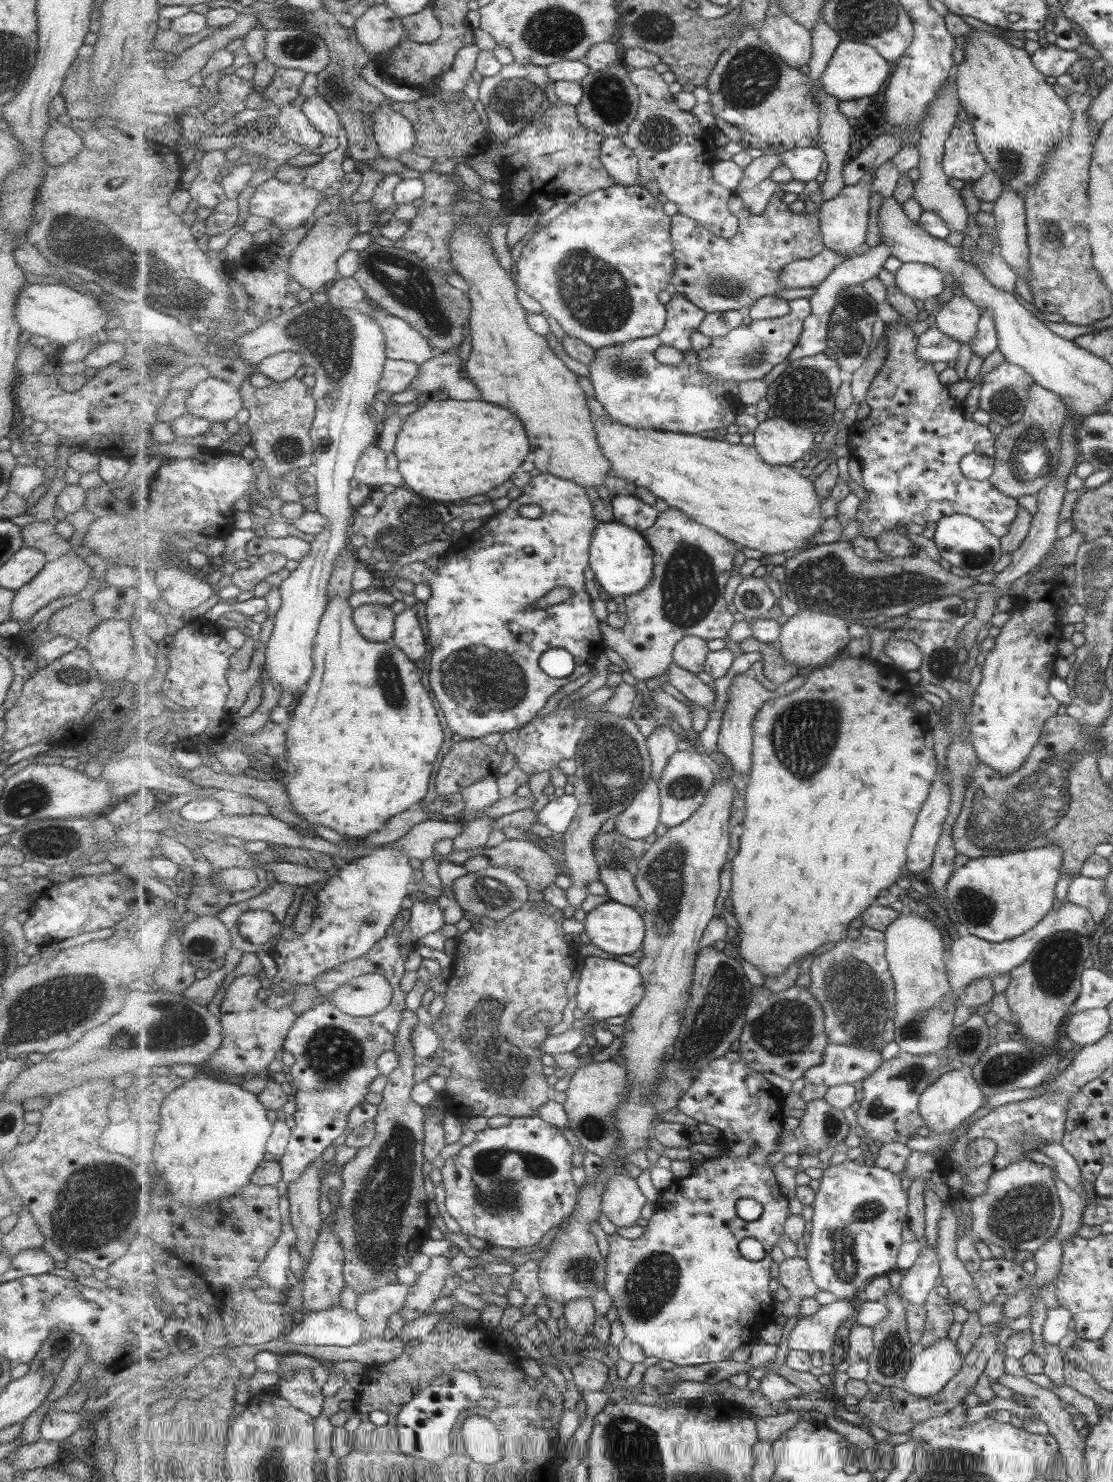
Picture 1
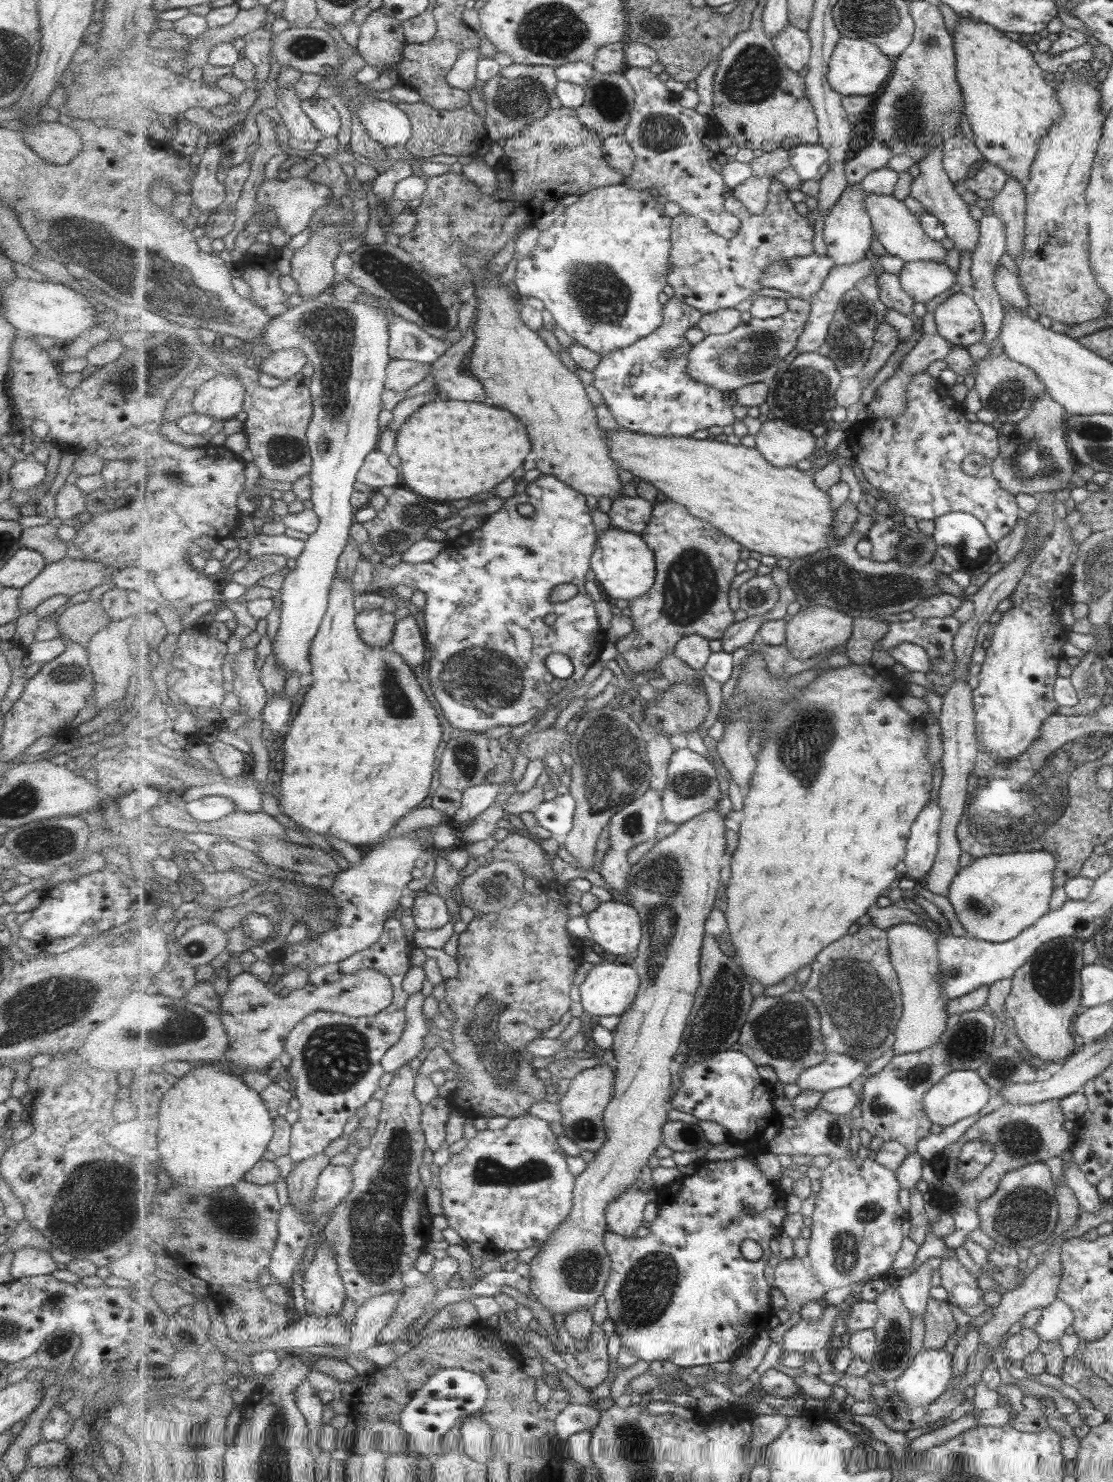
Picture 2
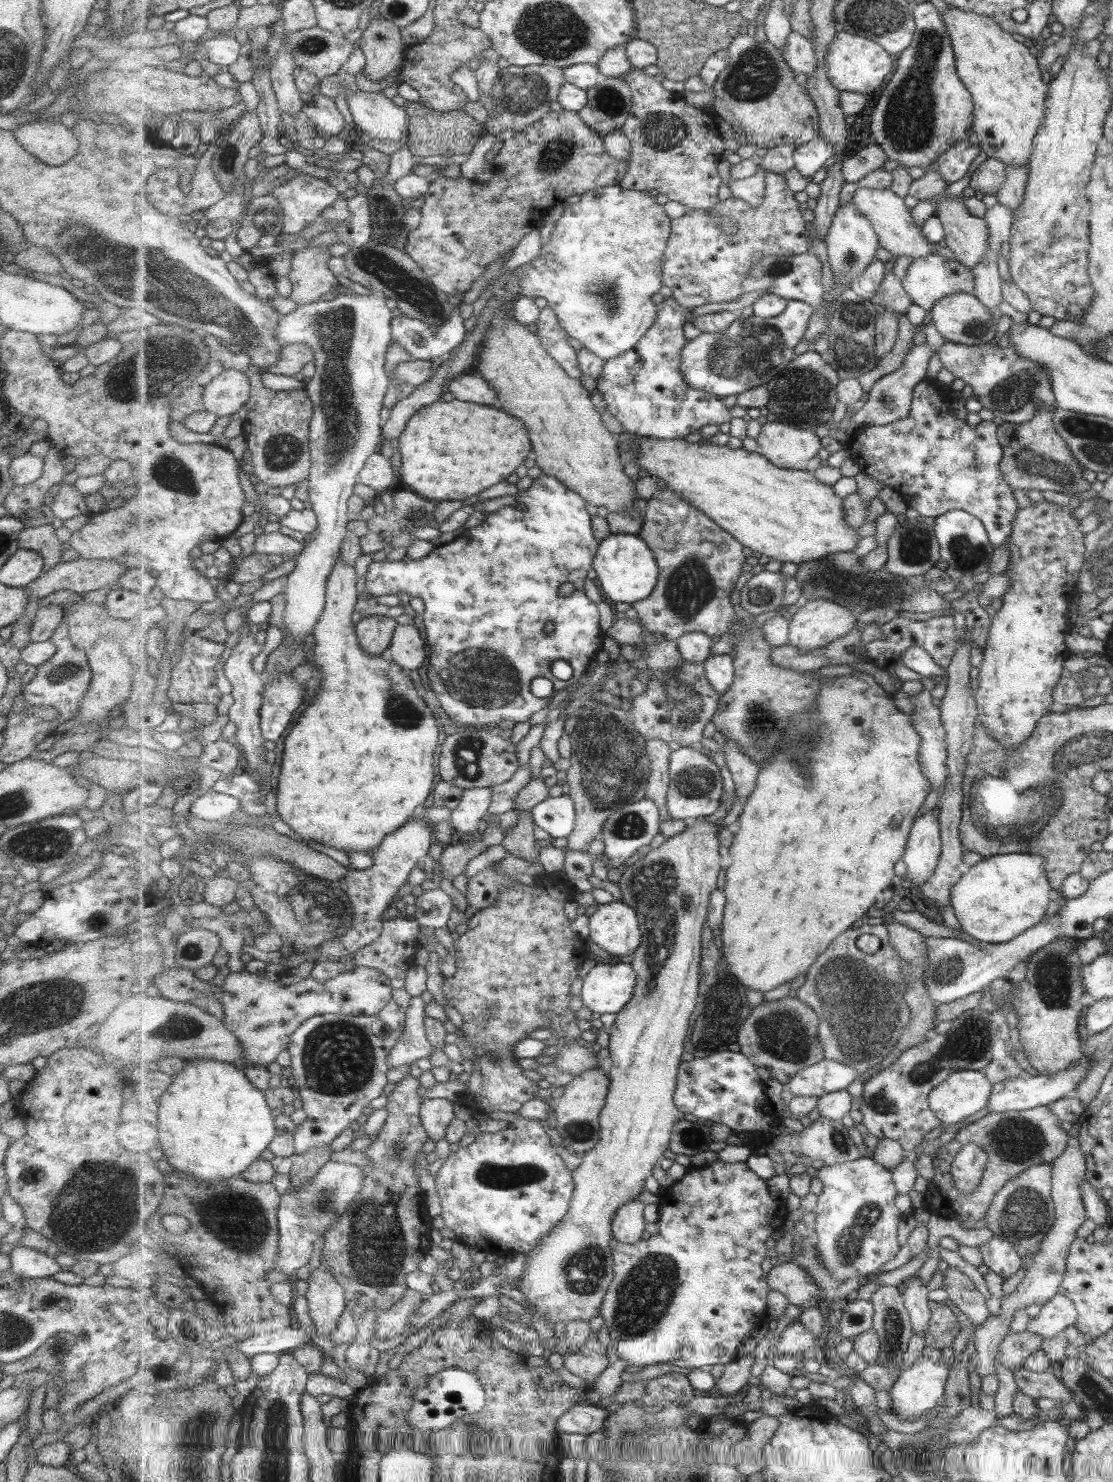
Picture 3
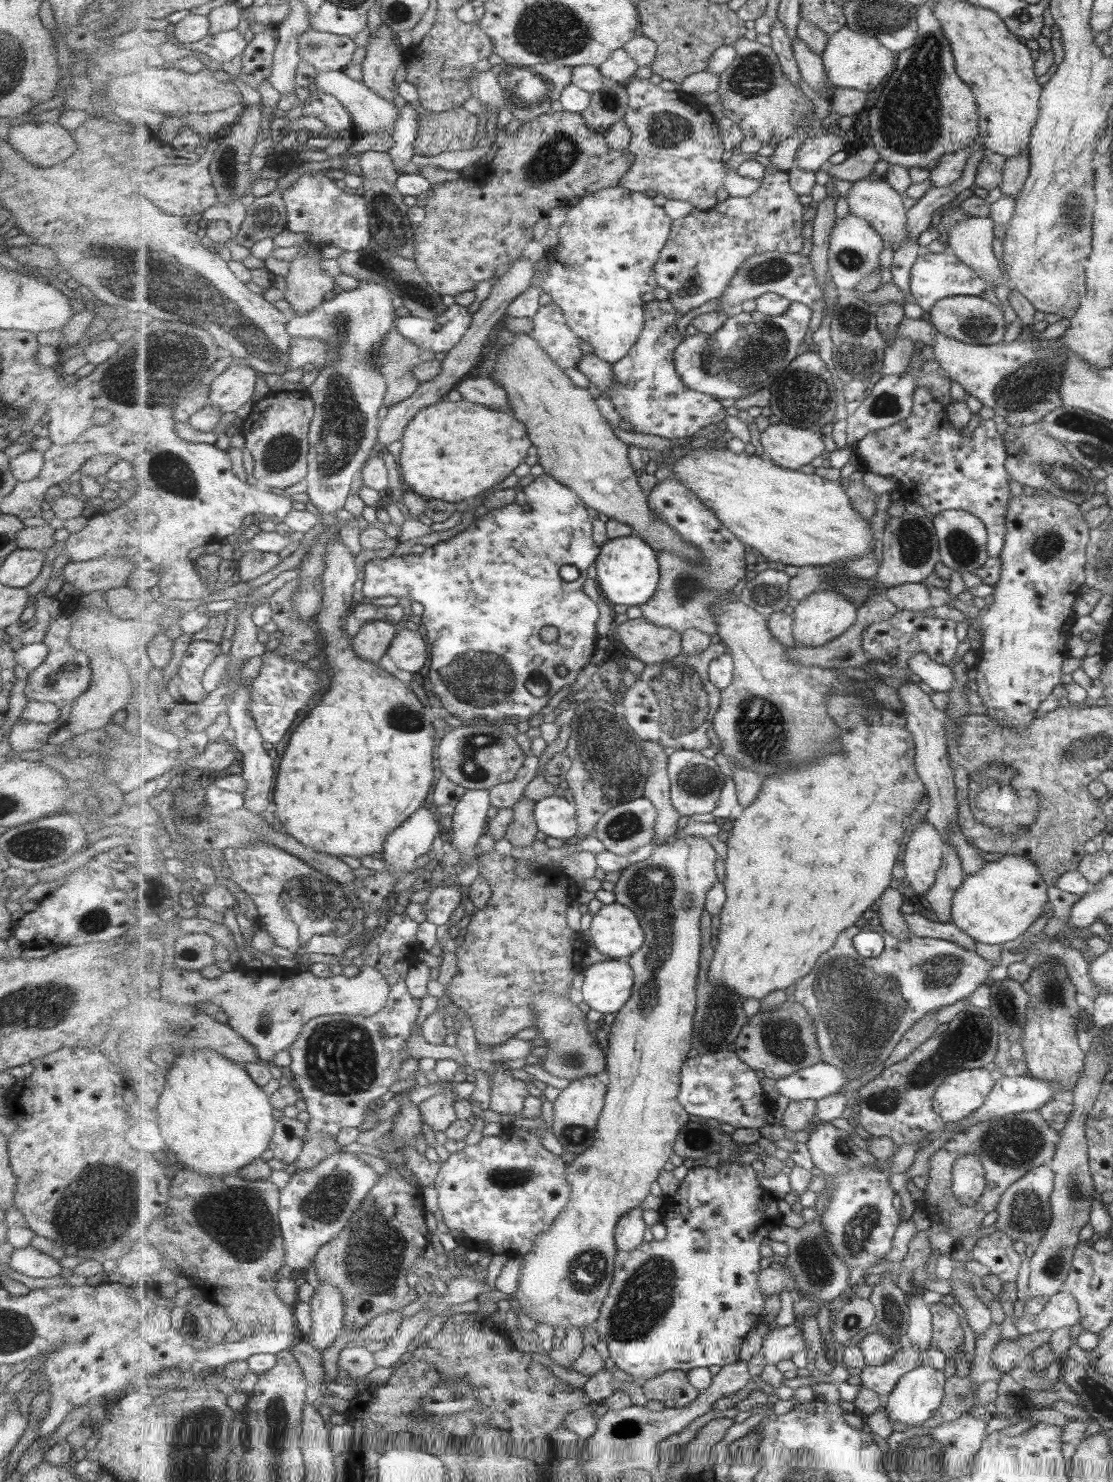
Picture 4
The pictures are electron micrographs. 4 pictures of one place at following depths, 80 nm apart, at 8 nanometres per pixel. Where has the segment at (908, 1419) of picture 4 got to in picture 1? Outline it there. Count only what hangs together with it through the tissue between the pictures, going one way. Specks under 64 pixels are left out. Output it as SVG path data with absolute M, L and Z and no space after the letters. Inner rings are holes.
M948 1337L940 1338L916 1355L903 1389L923 1398L940 1393L960 1372L963 1360L957 1342Z

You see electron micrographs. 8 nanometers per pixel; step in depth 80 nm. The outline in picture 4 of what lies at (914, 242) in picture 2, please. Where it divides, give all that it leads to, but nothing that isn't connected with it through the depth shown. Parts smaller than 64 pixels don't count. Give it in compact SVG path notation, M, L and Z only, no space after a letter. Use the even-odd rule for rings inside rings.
M864 178L853 182L847 192L849 210L854 215L868 220L877 232L881 234L886 246L890 246L895 252L902 248L904 241L908 238L908 209L905 208L904 196L895 190L883 178L878 181Z

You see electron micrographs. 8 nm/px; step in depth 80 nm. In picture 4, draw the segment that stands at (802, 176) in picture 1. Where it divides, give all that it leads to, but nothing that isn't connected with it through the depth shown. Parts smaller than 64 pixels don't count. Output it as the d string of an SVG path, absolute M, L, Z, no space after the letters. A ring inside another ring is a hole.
M827 131L813 140L805 140L797 151L796 166L811 172L825 169L833 154L845 150L845 140L842 137L843 134L833 135L833 132Z

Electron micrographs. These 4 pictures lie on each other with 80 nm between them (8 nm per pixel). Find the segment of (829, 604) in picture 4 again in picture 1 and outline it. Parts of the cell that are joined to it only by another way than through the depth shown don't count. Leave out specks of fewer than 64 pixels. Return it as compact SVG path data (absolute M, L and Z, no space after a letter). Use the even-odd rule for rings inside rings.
M809 610L799 611L782 625L782 631L778 638L780 651L787 661L800 668L819 666L819 664L824 664L833 656L845 651L852 641L849 636L849 625L850 622L842 616L837 617Z

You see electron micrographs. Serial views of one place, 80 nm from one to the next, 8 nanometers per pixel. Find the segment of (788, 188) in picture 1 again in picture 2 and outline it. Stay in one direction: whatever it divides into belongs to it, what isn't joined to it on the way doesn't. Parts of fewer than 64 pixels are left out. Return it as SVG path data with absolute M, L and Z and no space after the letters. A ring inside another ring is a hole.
M635 67L628 68L625 73L636 90L637 98L629 127L623 133L623 138L633 147L638 156L633 174L626 179L625 184L634 189L656 188L668 201L679 204L683 213L704 220L712 231L722 237L735 238L740 233L742 220L736 214L730 213L726 204L723 204L726 202L723 194L727 190L727 185L723 184L724 174L713 170L713 164L711 164L711 160L722 151L717 138L713 138L715 128L709 124L712 120L701 115L695 108L681 106L679 94L667 90L665 82L659 79L659 73L655 74L651 70ZM753 176L743 184L736 186L733 189L732 196L740 199L754 215L763 214L767 207L767 199L769 198L773 181L774 177L759 178L758 176Z

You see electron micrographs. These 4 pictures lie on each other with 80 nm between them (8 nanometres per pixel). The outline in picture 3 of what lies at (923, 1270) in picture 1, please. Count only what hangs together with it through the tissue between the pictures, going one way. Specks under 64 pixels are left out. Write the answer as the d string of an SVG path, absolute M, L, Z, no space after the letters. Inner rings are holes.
M915 1275L904 1281L902 1293L904 1294L904 1303L912 1316L914 1332L923 1334L925 1337L932 1317L927 1283Z

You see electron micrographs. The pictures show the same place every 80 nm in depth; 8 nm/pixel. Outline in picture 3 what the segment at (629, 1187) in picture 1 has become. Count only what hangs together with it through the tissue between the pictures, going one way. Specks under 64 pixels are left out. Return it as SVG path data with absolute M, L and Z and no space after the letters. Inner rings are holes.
M633 1199L626 1205L619 1207L613 1217L613 1235L615 1240L624 1243L636 1243L642 1241L641 1236L645 1232L645 1204L639 1199Z

